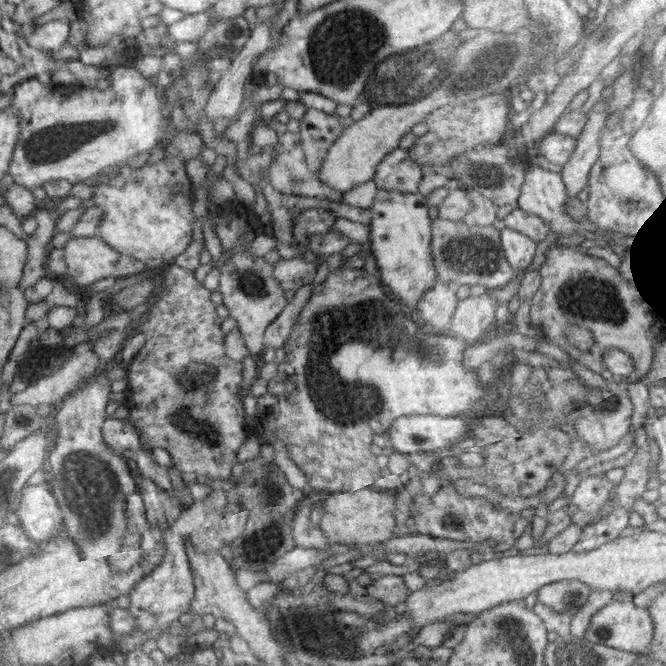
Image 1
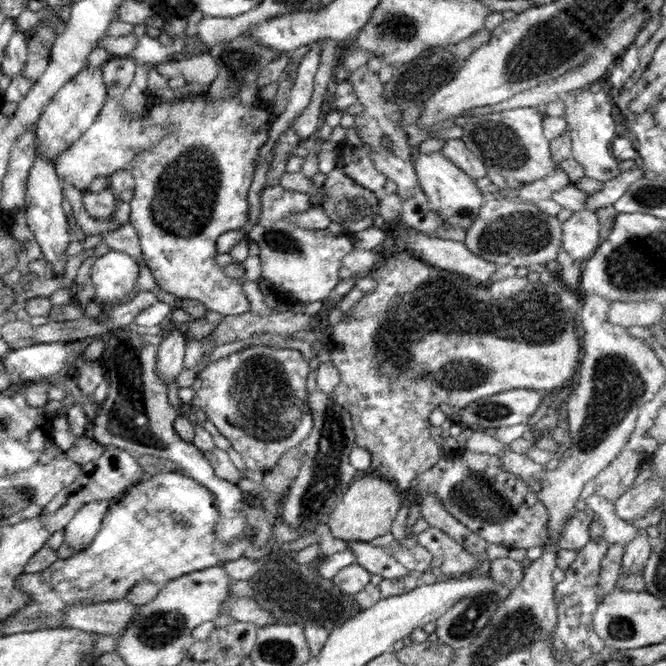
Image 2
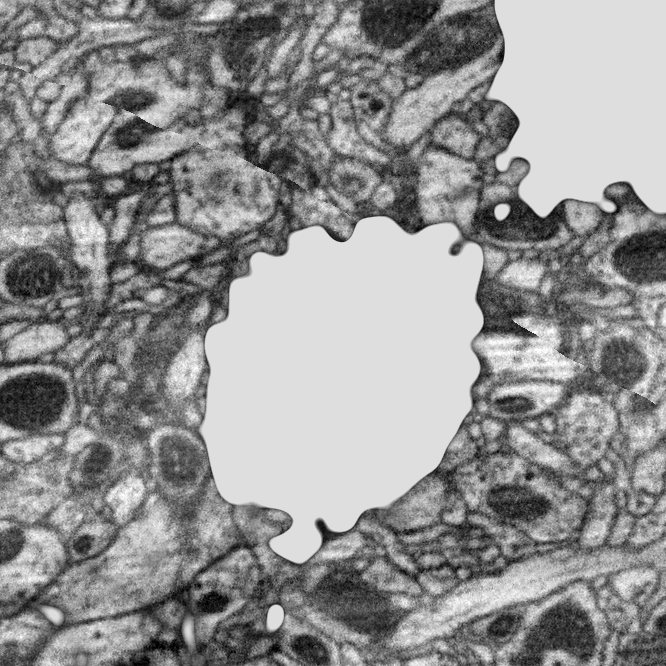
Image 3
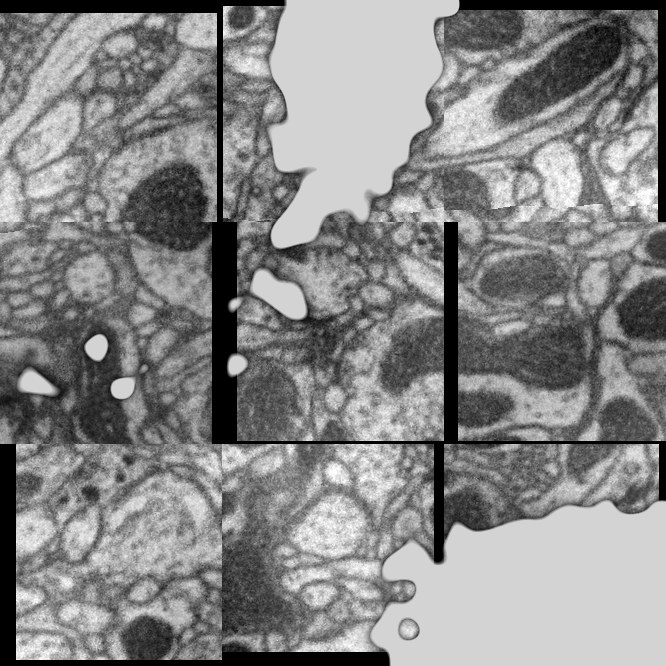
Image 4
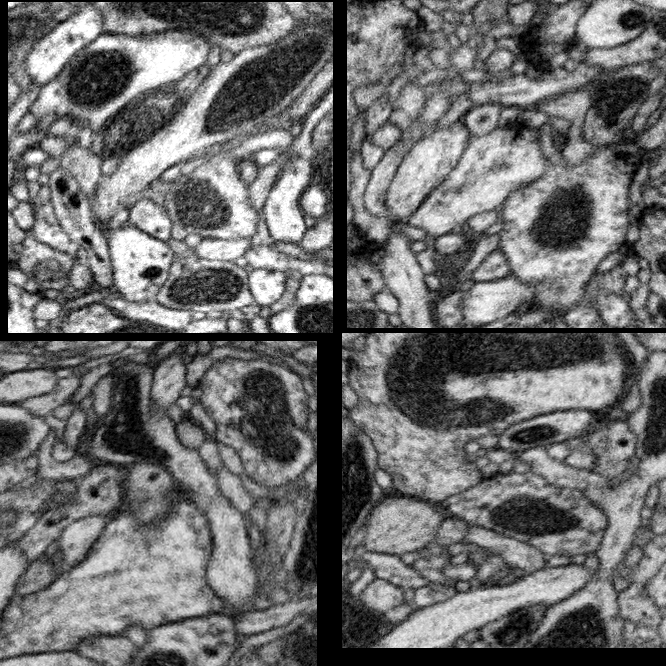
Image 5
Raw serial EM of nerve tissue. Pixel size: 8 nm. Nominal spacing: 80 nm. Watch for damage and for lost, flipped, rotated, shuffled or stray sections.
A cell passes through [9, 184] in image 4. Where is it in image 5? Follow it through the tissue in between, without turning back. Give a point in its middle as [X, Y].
[400, 266]

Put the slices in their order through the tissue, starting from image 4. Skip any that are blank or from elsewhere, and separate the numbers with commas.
4, 2, 5, 3, 1

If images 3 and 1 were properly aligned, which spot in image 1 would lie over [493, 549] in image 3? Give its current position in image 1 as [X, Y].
[441, 560]

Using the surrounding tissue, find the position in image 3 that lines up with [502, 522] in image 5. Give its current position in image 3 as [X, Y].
[495, 502]

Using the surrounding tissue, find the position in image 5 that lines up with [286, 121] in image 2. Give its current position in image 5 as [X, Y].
[665, 149]

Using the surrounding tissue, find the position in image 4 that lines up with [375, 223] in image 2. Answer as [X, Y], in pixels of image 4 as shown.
[386, 253]

